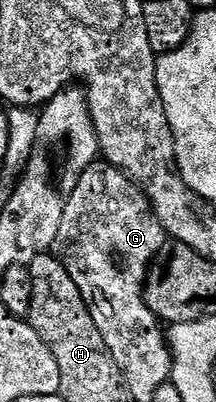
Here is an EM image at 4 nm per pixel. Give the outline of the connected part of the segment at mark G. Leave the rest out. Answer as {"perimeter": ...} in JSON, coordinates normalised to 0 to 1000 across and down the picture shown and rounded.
{"perimeter":[[[449,396],[417,415],[398,415],[375,440],[352,443],[352,460],[310,483],[278,560],[250,575],[250,629],[306,664],[324,694],[343,694],[343,704],[361,704],[370,719],[421,724],[463,719],[477,709],[500,719],[523,716],[519,739],[431,736],[407,751],[407,771],[454,823],[472,823],[472,843],[491,843],[509,883],[528,883],[528,893],[560,903],[588,898],[778,903],[796,896],[796,873],[778,863],[750,801],[667,751],[667,701],[685,684],[685,664],[718,649],[764,607],[769,582],[694,495],[560,420],[477,396]]]}

